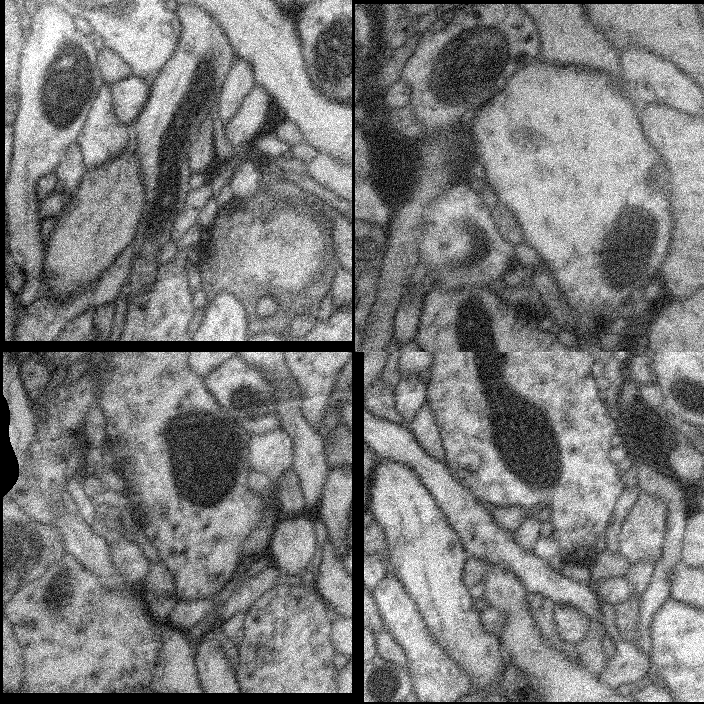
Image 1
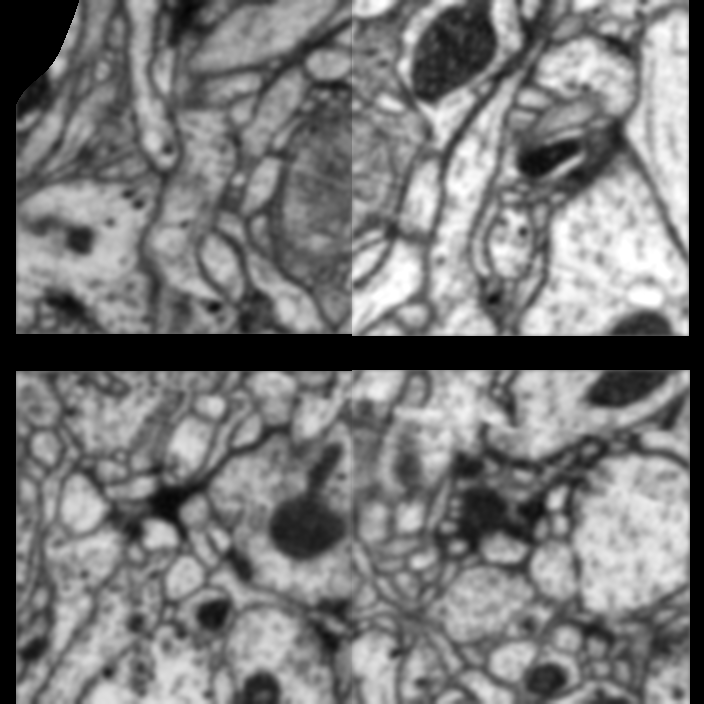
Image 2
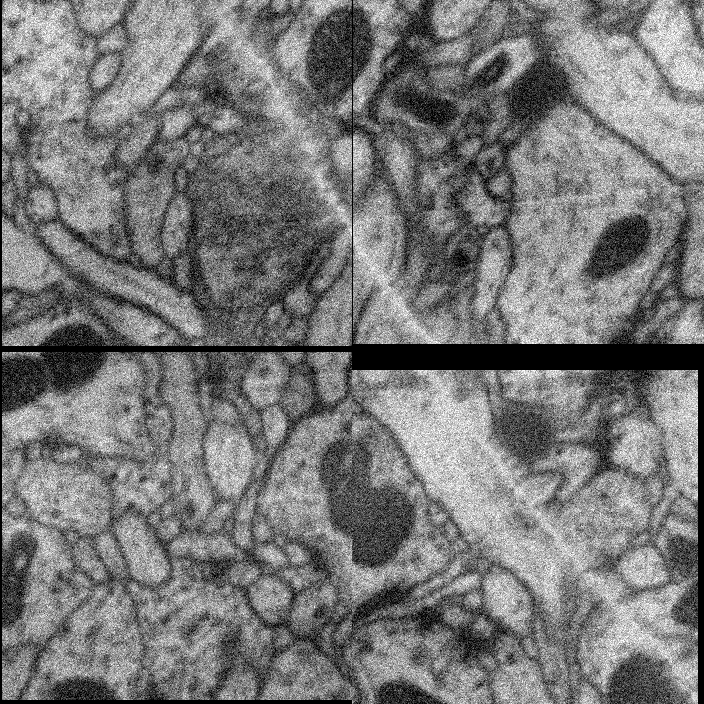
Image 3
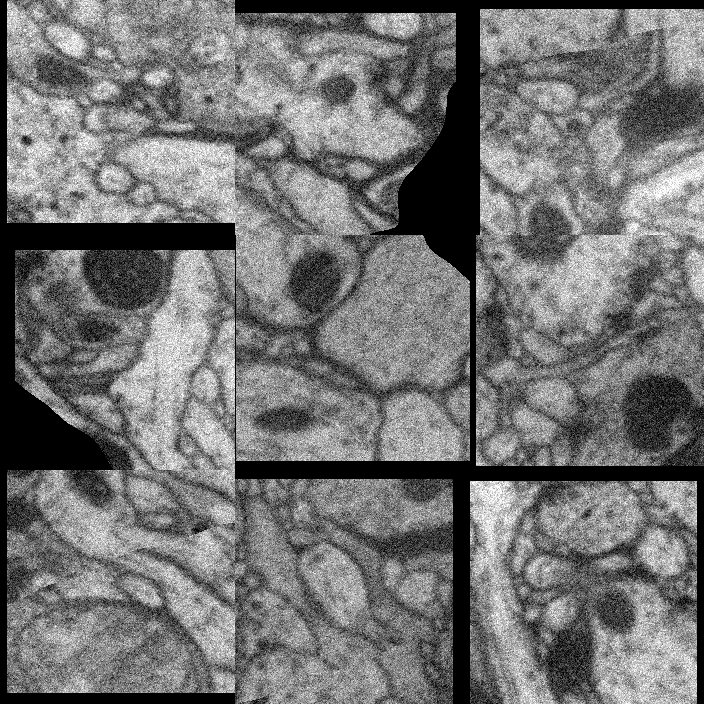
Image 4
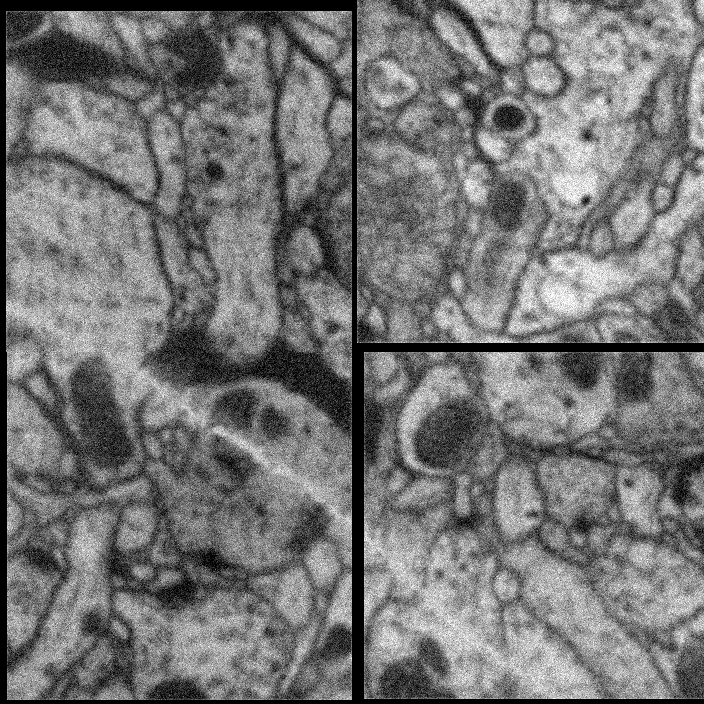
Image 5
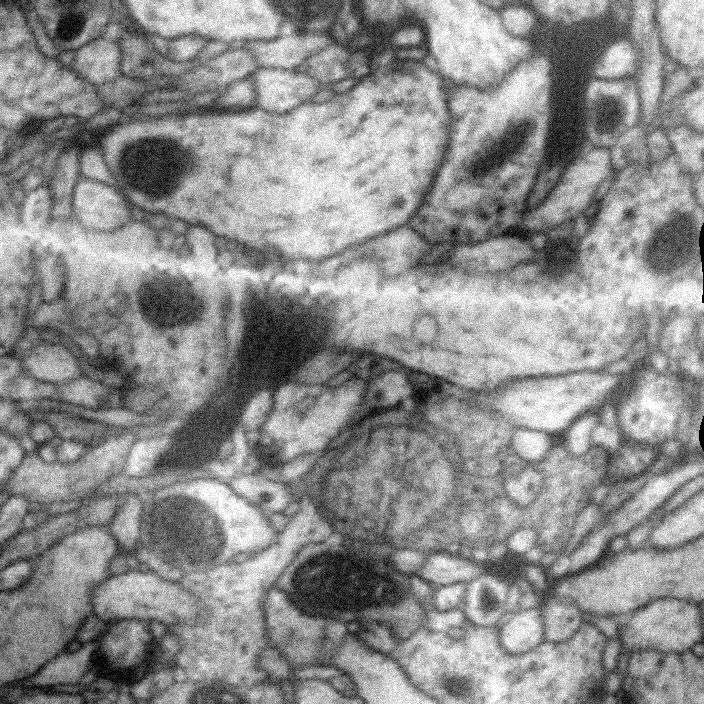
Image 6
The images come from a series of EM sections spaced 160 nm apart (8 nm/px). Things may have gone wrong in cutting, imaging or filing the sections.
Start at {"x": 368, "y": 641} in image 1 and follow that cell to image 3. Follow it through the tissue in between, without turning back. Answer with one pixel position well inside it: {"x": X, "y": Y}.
{"x": 270, "y": 598}

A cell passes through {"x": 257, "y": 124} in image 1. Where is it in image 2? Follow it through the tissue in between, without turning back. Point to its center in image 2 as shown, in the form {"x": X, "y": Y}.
{"x": 328, "y": 63}

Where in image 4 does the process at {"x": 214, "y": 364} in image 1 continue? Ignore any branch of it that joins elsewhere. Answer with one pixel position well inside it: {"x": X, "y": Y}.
{"x": 70, "y": 41}

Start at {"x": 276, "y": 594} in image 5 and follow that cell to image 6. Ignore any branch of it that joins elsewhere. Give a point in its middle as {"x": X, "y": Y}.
{"x": 52, "y": 363}

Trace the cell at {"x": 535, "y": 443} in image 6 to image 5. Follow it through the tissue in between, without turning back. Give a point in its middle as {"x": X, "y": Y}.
{"x": 342, "y": 119}

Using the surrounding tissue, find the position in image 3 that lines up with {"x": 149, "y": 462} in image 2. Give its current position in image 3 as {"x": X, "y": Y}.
{"x": 200, "y": 508}

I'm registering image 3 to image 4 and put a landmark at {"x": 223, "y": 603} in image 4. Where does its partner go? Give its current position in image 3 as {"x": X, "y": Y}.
{"x": 397, "y": 200}

